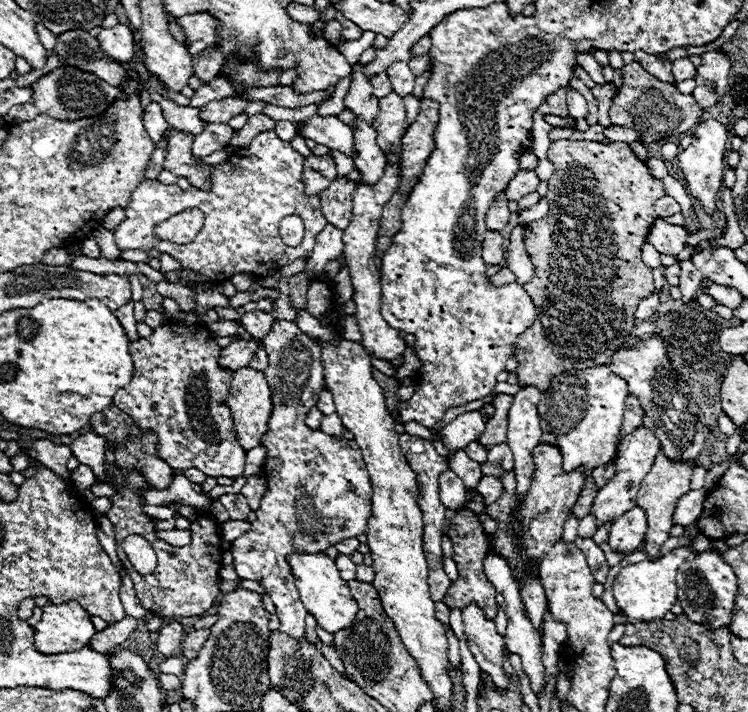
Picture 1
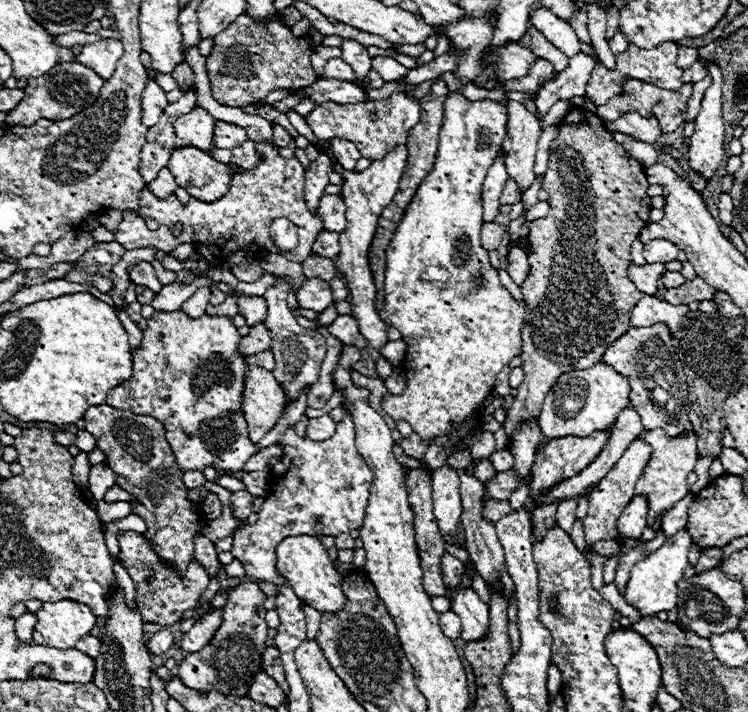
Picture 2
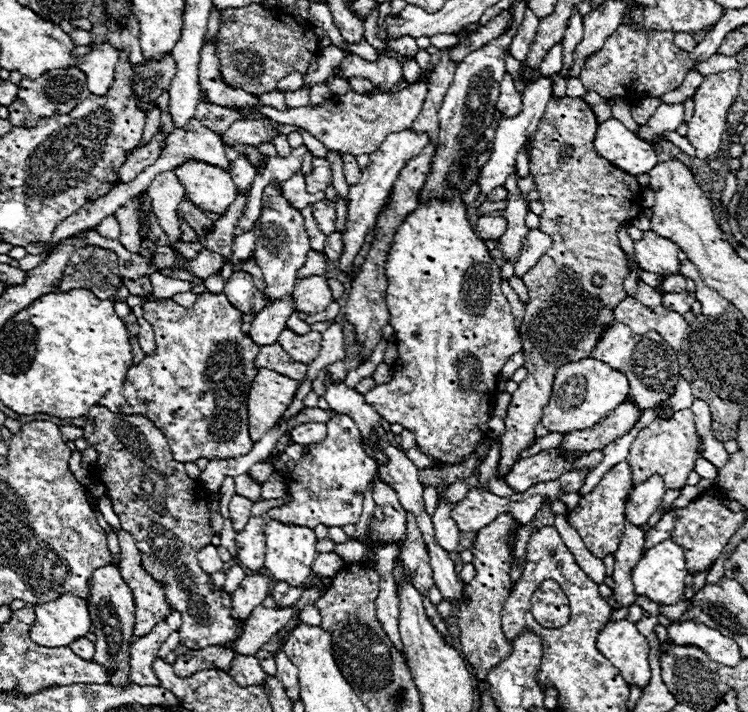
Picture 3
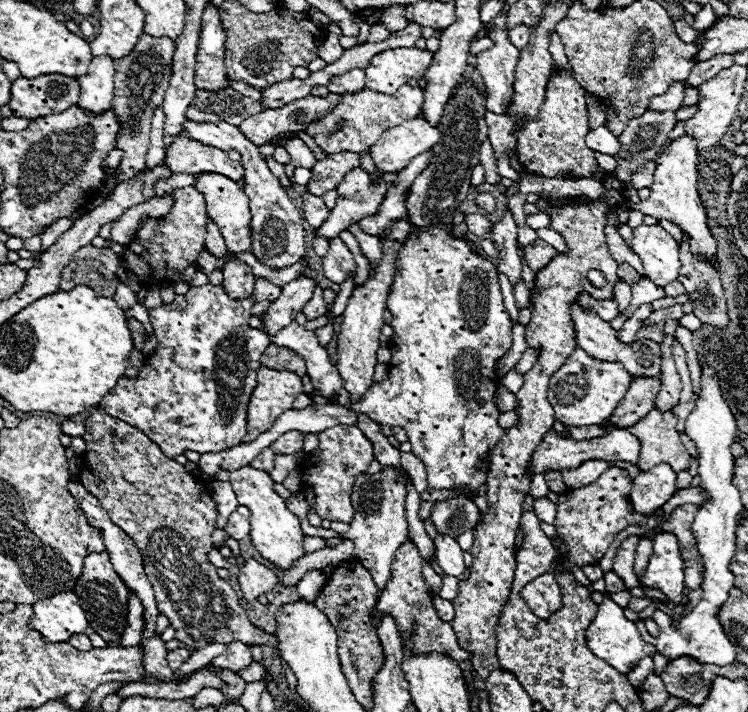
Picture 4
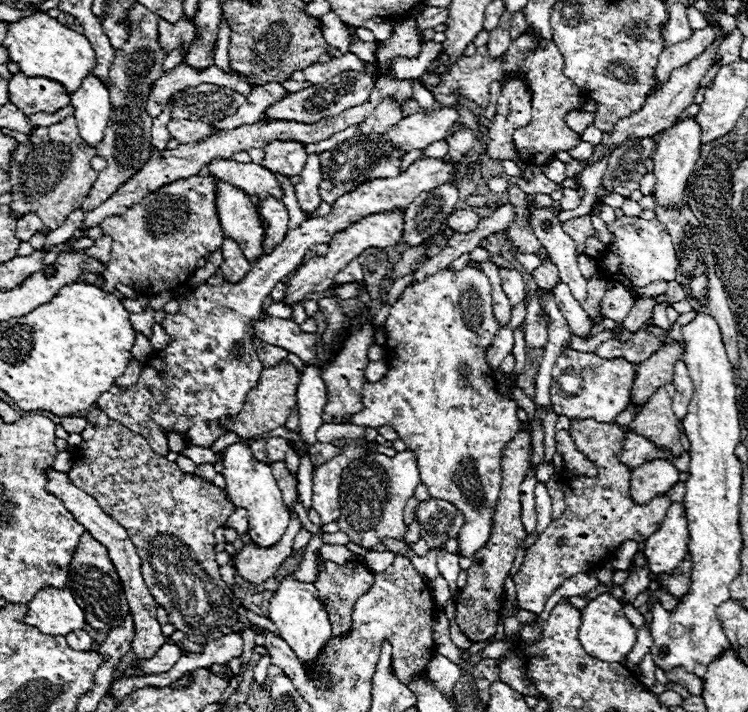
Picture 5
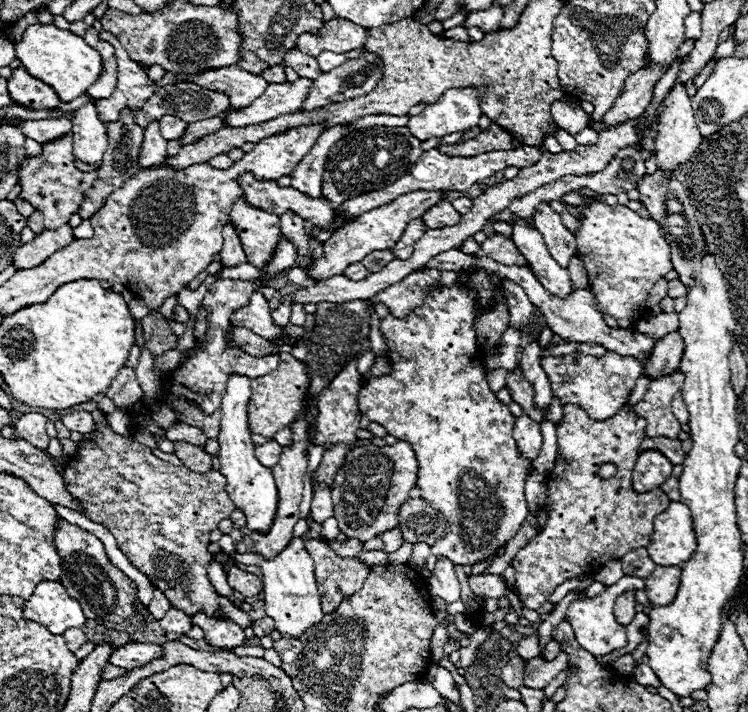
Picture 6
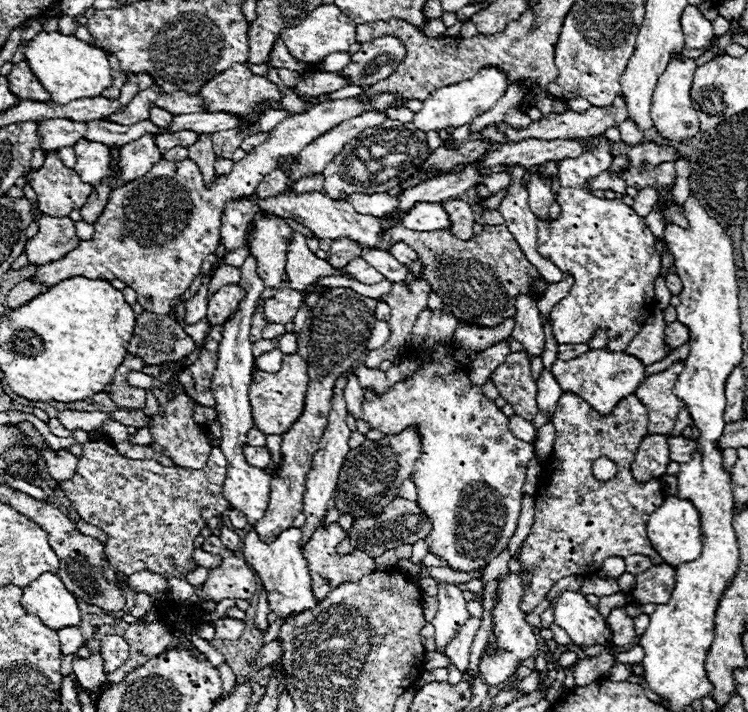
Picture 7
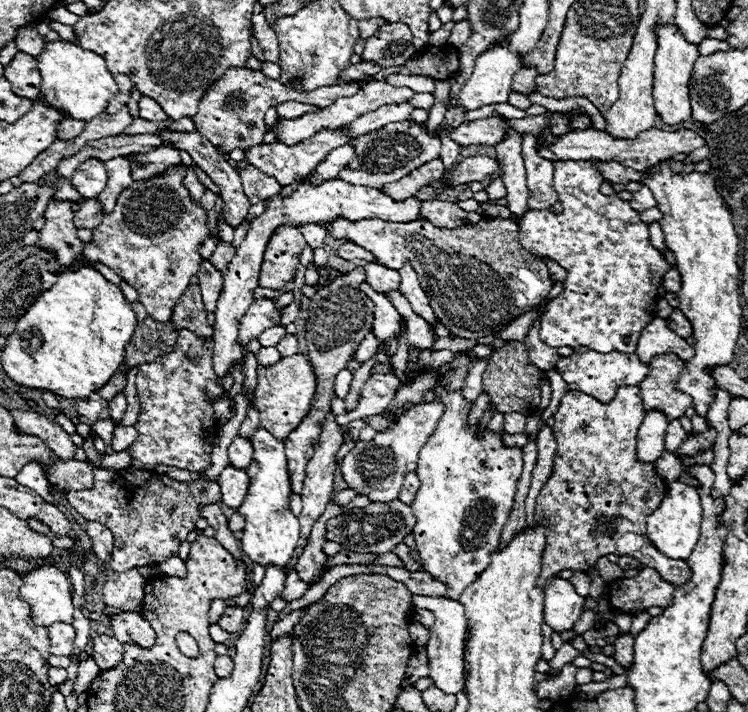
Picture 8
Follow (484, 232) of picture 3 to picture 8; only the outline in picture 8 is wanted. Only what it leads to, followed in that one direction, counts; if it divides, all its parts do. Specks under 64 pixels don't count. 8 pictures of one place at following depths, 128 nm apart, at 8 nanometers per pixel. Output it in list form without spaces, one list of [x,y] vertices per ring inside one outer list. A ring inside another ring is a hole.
[[[332,178],[328,182],[322,182],[318,186],[312,186],[310,182],[302,182],[288,198],[282,198],[280,194],[274,194],[268,198],[266,210],[256,216],[250,222],[250,228],[242,240],[242,244],[236,248],[236,254],[232,256],[228,268],[222,272],[224,284],[222,292],[216,302],[214,310],[214,370],[218,376],[224,376],[230,372],[230,366],[234,360],[242,356],[242,346],[236,342],[238,338],[238,322],[246,314],[248,306],[254,302],[254,290],[258,288],[258,276],[260,276],[260,266],[264,260],[266,246],[278,226],[292,226],[296,228],[298,224],[328,224],[334,222],[336,218],[348,218],[348,220],[364,220],[364,218],[380,218],[388,222],[412,222],[418,220],[418,208],[420,200],[418,198],[408,198],[406,202],[394,202],[386,194],[382,194],[376,188],[368,186],[352,186],[340,178]]]

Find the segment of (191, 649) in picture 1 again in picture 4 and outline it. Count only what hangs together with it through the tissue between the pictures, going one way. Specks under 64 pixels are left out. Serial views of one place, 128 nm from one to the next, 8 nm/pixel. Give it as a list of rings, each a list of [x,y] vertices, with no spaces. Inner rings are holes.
[[[90,408],[84,424],[86,450],[78,480],[108,510],[112,522],[136,542],[148,580],[154,586],[158,610],[170,620],[176,638],[194,650],[232,640],[278,648],[278,636],[250,622],[228,580],[222,580],[208,560],[208,552],[214,548],[212,532],[218,506],[204,488],[206,484],[166,458],[138,428],[104,414],[100,408]]]

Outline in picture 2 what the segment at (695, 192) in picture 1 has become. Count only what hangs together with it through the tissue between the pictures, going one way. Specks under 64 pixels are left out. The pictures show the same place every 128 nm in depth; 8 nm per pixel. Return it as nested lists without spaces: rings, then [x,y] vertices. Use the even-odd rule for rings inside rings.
[[[698,57],[700,62],[707,63],[708,72],[712,76],[712,86],[704,92],[704,100],[700,106],[698,116],[694,118],[694,134],[690,138],[690,150],[688,150],[688,160],[690,168],[702,174],[704,178],[710,178],[718,164],[724,158],[724,122],[722,122],[722,84],[724,84],[724,74],[720,72],[717,64],[707,62],[704,58]]]

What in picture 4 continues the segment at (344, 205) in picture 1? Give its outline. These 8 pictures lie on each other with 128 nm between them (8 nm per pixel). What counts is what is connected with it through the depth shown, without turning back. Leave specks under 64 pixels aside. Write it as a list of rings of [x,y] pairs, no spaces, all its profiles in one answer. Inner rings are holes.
[[[308,190],[302,194],[302,216],[304,220],[312,226],[312,228],[318,228],[322,226],[322,222],[328,218],[328,208],[324,206],[322,198],[310,194]]]

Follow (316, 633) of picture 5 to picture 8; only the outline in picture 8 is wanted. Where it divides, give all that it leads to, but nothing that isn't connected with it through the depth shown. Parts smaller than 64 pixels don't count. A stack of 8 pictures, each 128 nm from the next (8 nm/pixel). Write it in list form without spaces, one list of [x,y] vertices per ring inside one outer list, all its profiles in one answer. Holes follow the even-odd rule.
[[[262,426],[256,428],[250,440],[254,444],[254,460],[246,466],[246,470],[252,478],[252,486],[248,486],[248,498],[244,498],[244,506],[238,508],[246,520],[244,536],[240,538],[240,548],[256,564],[276,564],[284,568],[294,556],[294,548],[300,536],[298,518],[290,510],[290,478],[286,468],[284,442],[274,438]],[[288,570],[288,578],[284,584],[284,590],[280,592],[280,598],[286,602],[292,602],[292,600],[302,598],[306,594],[306,590],[308,590],[308,584],[294,570]]]

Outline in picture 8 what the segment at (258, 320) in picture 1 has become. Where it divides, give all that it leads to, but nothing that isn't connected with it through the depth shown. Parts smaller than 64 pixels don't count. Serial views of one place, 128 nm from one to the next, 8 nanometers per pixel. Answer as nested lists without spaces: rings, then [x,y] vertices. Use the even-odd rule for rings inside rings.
[[[162,130],[158,136],[164,138],[164,142],[172,142],[172,146],[174,146],[176,150],[188,152],[190,158],[194,160],[194,164],[196,164],[200,170],[204,170],[204,172],[212,178],[212,182],[220,188],[220,196],[222,196],[222,200],[224,200],[224,210],[222,210],[224,220],[226,220],[232,228],[238,228],[238,226],[244,222],[244,218],[246,218],[246,214],[248,214],[248,208],[252,206],[252,204],[248,202],[244,190],[242,190],[242,182],[240,182],[238,170],[234,170],[234,168],[218,154],[218,150],[216,150],[204,136],[200,136],[198,132],[172,132],[172,130]]]

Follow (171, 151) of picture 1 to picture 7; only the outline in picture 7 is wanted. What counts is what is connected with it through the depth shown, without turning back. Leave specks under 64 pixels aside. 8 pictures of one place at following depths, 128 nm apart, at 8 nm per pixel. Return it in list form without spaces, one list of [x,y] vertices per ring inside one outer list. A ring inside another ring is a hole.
[[[256,214],[250,234],[250,254],[258,262],[258,274],[268,288],[278,288],[286,274],[286,254],[292,228],[282,218],[262,218]]]

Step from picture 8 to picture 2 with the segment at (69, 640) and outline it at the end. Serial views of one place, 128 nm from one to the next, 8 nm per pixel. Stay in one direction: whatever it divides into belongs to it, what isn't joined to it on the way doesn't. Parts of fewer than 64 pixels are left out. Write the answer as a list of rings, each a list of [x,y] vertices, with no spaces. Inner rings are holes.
[[[94,636],[80,638],[80,642],[76,644],[76,650],[80,650],[82,654],[88,654],[90,658],[96,658],[100,654],[100,640]]]

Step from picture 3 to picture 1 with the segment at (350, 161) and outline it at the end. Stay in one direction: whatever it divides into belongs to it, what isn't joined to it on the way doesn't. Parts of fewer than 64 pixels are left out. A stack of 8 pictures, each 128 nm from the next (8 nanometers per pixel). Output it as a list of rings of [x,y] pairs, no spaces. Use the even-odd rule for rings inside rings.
[[[310,116],[308,126],[302,130],[304,138],[324,144],[330,150],[338,150],[348,158],[354,158],[354,136],[352,130],[334,116]]]

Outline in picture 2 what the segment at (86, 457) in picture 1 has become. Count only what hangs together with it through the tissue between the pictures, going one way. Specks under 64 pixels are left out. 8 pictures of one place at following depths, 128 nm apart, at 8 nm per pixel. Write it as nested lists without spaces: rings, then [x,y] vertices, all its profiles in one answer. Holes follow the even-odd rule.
[[[80,430],[78,434],[76,434],[76,442],[74,442],[78,448],[80,448],[80,452],[92,452],[94,448],[96,448],[96,442],[94,442],[94,436],[92,434],[88,434],[86,430]],[[105,463],[94,465],[90,468],[88,490],[94,500],[104,500],[104,494],[110,486],[114,486],[116,474]]]

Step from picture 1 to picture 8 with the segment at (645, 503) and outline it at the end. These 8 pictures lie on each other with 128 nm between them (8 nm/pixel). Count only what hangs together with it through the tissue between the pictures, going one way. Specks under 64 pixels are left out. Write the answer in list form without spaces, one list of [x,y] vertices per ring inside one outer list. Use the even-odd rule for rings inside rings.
[[[658,354],[648,362],[648,368],[648,378],[638,386],[646,412],[660,410],[668,420],[674,420],[692,408],[692,396],[676,388],[678,376],[686,368],[676,354]]]

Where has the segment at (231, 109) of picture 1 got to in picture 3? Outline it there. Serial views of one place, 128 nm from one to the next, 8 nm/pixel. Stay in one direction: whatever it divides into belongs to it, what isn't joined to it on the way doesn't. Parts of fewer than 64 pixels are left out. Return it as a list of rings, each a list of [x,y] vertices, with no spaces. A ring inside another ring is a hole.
[[[244,6],[240,10],[222,12],[216,52],[220,56],[222,78],[234,88],[242,88],[250,94],[270,92],[290,72],[306,74],[308,64],[318,50],[320,46],[314,28],[306,22],[296,22],[294,16],[280,8]]]

